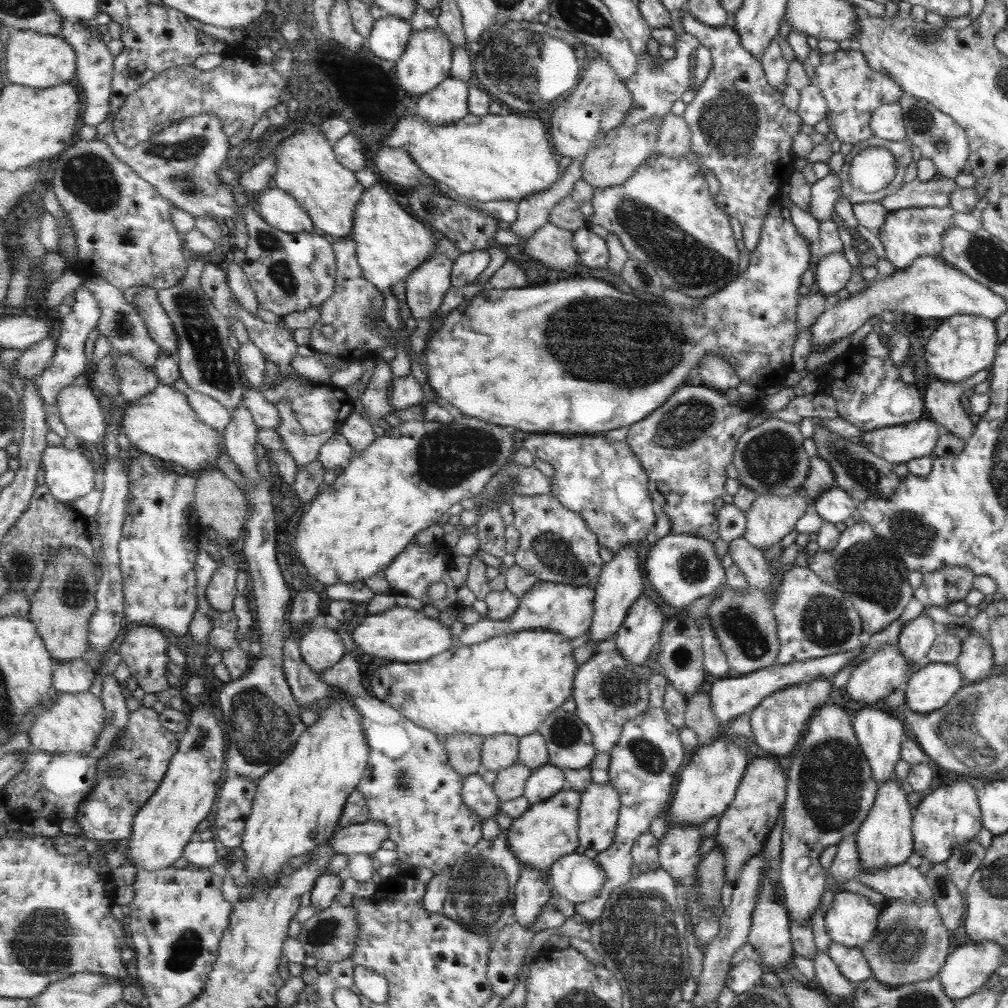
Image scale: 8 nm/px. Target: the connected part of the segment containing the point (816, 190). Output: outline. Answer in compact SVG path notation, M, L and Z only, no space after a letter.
M829 172L823 178L817 179L810 184L810 201L808 204L809 214L819 221L830 221L834 212L833 205L837 198L842 196L838 177Z

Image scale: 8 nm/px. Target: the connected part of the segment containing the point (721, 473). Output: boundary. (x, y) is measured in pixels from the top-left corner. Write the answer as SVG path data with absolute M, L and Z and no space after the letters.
M693 382L683 384L663 407L653 412L647 419L629 427L627 444L634 450L634 454L643 463L650 483L654 489L665 498L666 503L661 508L672 522L669 532L693 533L713 543L718 538L718 521L713 515L713 500L721 497L723 482L725 482L725 466L731 463L739 437L749 429L751 416L756 412L735 412L737 406L729 404L721 391Z

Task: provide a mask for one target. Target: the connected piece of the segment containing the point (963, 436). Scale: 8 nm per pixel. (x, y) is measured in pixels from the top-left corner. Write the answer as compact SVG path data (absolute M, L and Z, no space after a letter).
M981 369L969 376L967 380L947 382L928 374L927 385L923 392L924 416L935 424L941 425L947 434L965 441L973 436L975 423L965 414L959 398L965 392L972 391L975 384L989 379L989 369Z

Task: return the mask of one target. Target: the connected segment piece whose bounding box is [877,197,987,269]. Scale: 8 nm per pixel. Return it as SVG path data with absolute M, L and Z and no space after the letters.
M978 197L969 213L955 212L949 206L945 208L909 208L889 212L883 224L877 229L878 238L884 248L885 259L895 269L902 269L909 267L911 261L918 256L939 255L942 249L942 234L950 226L958 226L969 232L982 228L979 218L981 210L986 204L987 201L983 197Z

